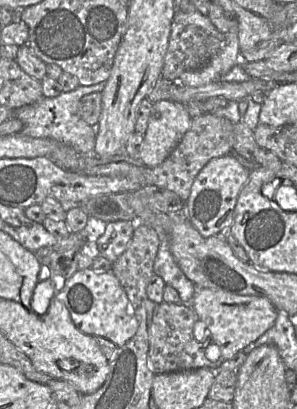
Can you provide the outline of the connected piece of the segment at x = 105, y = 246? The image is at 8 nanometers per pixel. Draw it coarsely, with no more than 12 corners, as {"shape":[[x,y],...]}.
{"shape":[[108,222],[97,240],[114,263],[128,247],[136,222]]}

